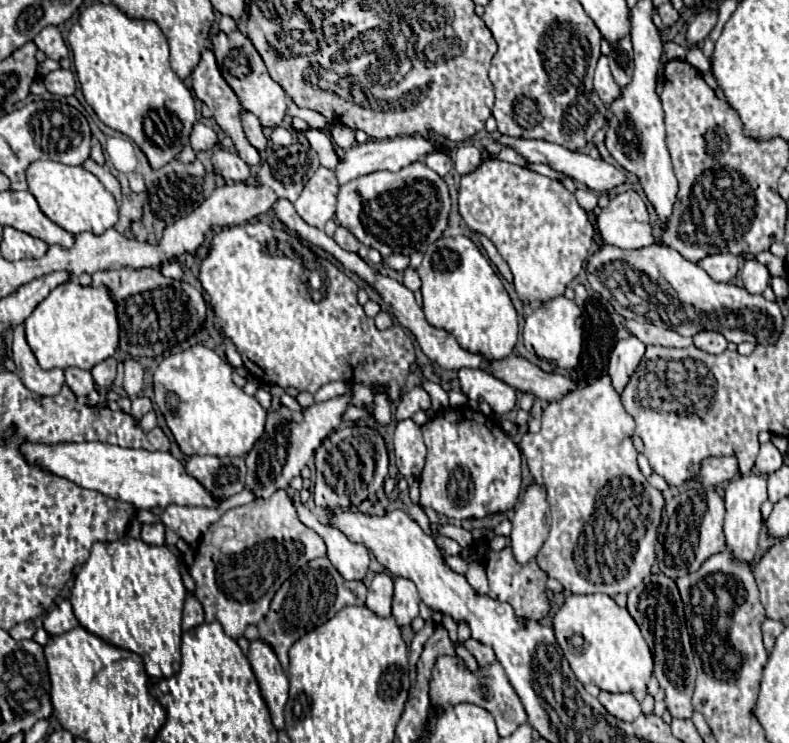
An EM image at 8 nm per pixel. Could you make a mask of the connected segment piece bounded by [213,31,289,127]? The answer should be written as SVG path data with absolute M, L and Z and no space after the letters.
M239 31L225 35L225 33L217 33L213 37L213 51L221 69L221 75L225 77L225 81L231 85L231 89L235 91L235 95L239 97L241 105L245 111L251 111L263 127L277 127L281 125L285 111L287 111L287 103L289 97L287 93L269 77L267 67L261 59L261 55L257 53L257 49L253 47L253 43Z

